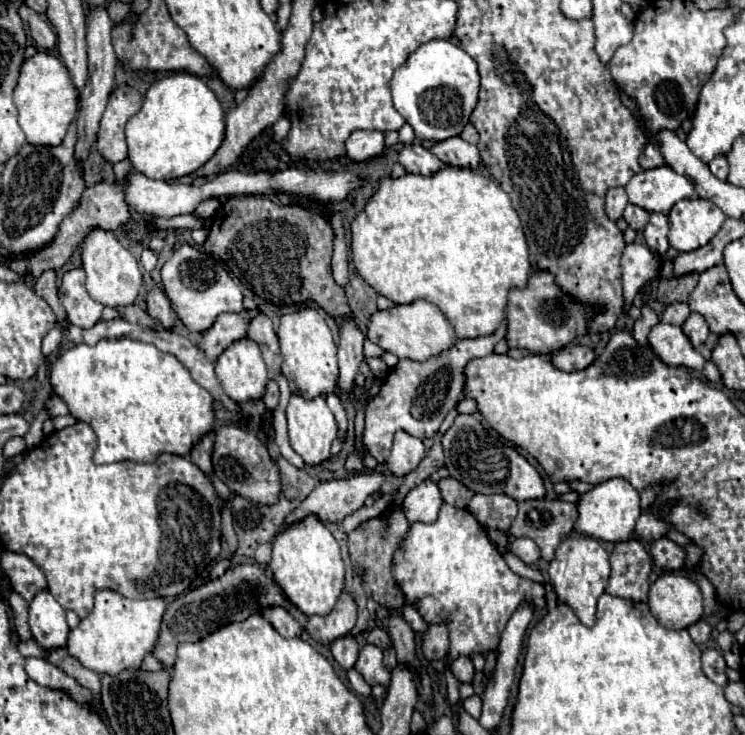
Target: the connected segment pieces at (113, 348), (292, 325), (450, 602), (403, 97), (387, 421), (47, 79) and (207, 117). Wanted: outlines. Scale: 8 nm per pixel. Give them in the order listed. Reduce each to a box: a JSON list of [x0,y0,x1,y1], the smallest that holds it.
[[50,338,216,464],[278,308,338,398],[392,504,546,662],[392,40,480,142],[362,320,508,464],[14,52,78,146],[126,72,224,180]]

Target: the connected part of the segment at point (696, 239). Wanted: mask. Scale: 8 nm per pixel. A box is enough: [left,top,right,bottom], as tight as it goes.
[670,200,726,252]

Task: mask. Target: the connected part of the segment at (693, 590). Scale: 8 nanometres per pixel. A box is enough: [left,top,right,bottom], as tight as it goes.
[648,574,704,630]

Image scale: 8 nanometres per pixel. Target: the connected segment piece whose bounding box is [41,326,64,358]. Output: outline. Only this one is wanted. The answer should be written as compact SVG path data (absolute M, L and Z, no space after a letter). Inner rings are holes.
M56 326L48 332L48 334L43 338L41 351L44 358L47 358L51 352L57 349L64 339L64 335L61 327Z

